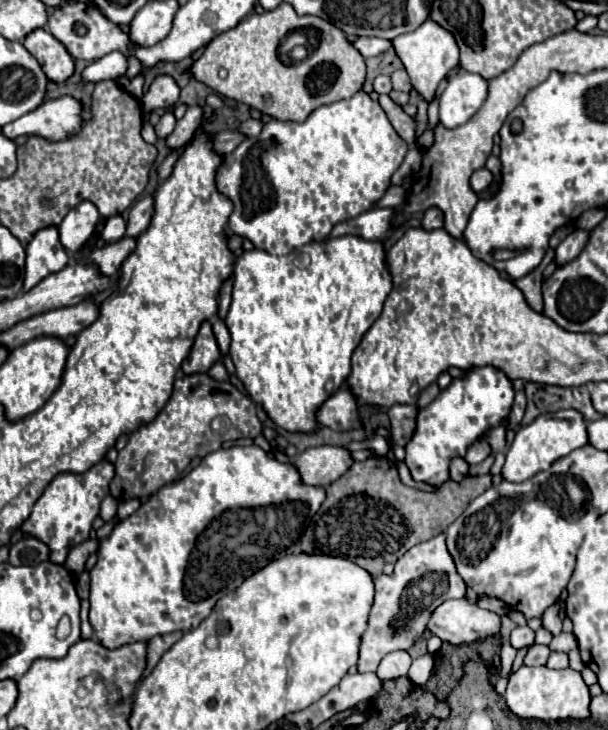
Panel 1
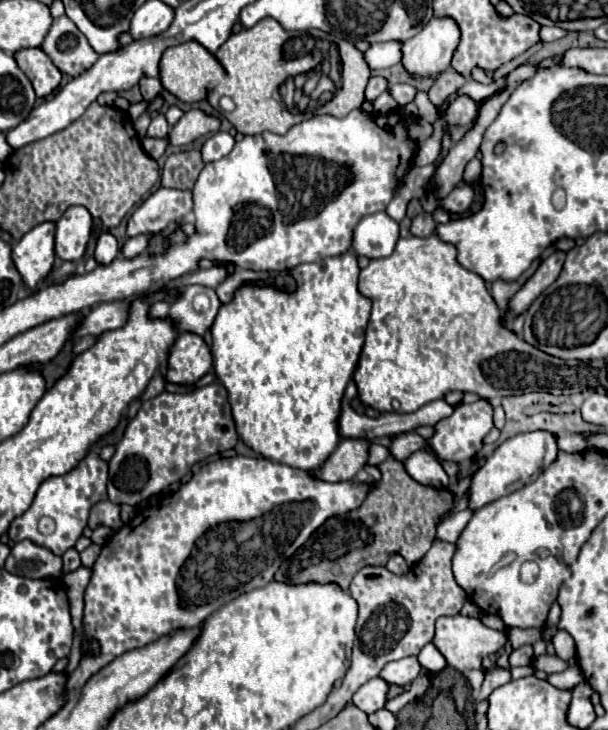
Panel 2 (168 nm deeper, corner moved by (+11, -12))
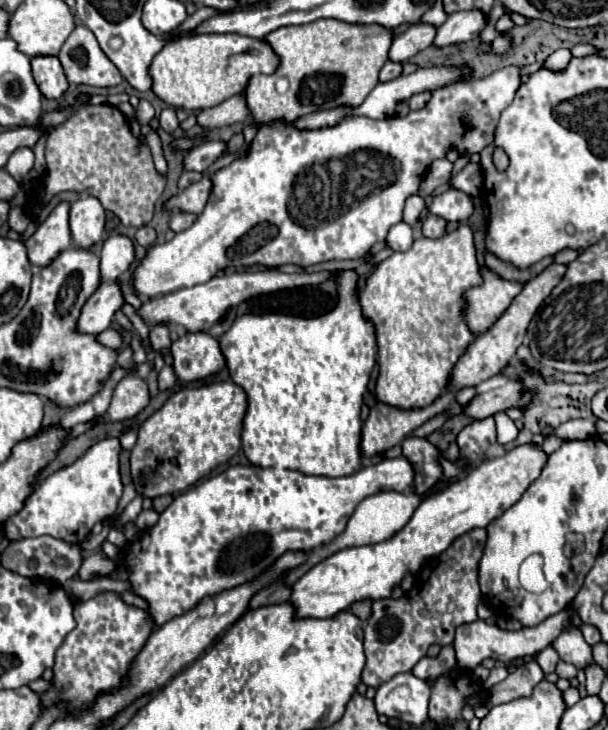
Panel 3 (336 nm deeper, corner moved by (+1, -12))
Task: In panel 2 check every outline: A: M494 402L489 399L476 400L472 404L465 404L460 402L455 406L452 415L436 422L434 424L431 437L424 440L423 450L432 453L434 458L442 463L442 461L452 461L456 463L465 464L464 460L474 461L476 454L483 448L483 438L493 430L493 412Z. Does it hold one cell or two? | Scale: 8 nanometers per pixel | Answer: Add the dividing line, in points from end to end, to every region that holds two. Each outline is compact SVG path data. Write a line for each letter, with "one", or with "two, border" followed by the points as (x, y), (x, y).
A: one

